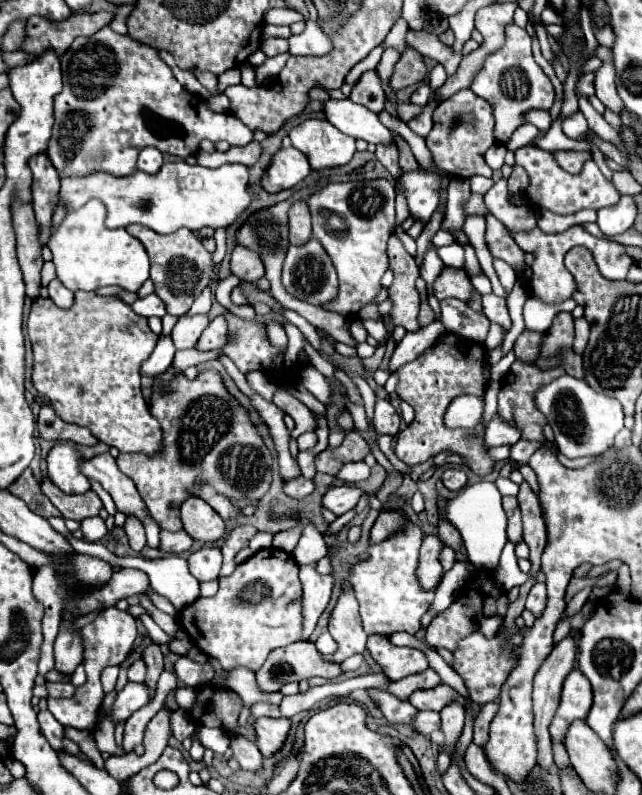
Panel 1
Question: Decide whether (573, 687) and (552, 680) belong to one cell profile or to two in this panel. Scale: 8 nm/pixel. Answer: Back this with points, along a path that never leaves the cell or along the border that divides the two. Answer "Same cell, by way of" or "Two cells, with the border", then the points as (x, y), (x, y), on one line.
Two cells, with the border (552, 742), (549, 729), (561, 702), (563, 683), (566, 681), (567, 675), (577, 667)

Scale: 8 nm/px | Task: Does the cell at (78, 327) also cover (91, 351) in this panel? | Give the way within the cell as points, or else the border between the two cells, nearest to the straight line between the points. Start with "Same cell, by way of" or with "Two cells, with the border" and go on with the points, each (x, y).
Same cell, by way of (77, 342)

